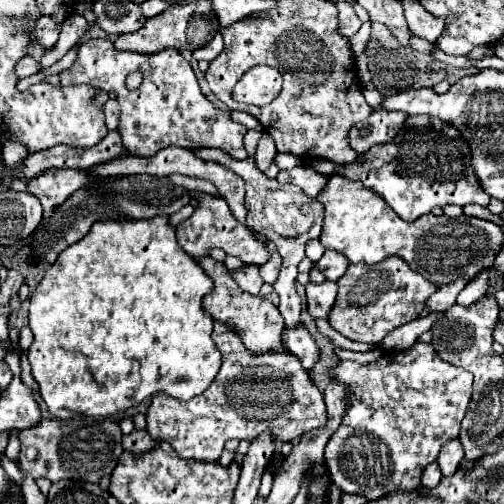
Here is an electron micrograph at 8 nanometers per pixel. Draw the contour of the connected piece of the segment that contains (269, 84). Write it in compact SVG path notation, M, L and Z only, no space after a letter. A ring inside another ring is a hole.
M271 66L251 68L233 88L233 98L237 102L265 106L281 92L281 74Z

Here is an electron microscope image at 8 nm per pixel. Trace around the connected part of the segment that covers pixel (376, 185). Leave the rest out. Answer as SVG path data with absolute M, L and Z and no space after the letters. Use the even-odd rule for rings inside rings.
M435 120L435 126L425 124L399 132L393 142L373 146L363 162L335 166L335 174L359 180L365 188L379 194L407 222L447 204L489 204L489 194L481 190L481 182L477 182L477 174L471 166L469 144L465 144L455 126L439 120Z

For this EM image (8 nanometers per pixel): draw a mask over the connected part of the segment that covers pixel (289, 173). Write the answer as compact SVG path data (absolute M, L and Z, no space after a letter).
M297 166L293 170L281 170L277 174L277 180L281 184L291 182L291 184L299 186L311 198L317 198L317 194L327 186L327 176L321 174L321 172L317 172L311 166Z

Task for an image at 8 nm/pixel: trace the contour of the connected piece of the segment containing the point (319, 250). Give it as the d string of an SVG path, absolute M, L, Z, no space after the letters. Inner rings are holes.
M309 240L307 242L307 258L311 262L317 262L323 256L323 252L325 252L325 248L323 248L323 244L319 240Z

